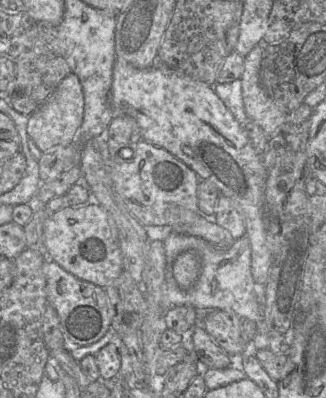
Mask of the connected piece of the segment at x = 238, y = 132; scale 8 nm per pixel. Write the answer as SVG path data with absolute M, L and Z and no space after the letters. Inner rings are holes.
M116 58L109 102L113 118L119 115L133 117L142 140L168 151L193 170L200 180L213 183L221 195L232 201L244 220L246 235L250 240L253 280L256 284L264 285L271 265L262 220L267 172L244 126L234 118L213 88L163 67L154 65L139 69Z

